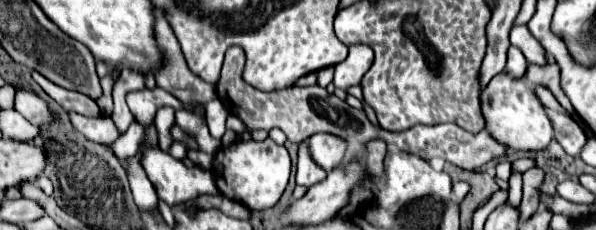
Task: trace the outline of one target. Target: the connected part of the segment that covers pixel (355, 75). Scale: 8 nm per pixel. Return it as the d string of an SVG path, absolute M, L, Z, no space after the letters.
M350 45L348 57L336 65L334 85L340 89L360 85L364 73L372 67L372 59L374 59L374 53L368 45Z

